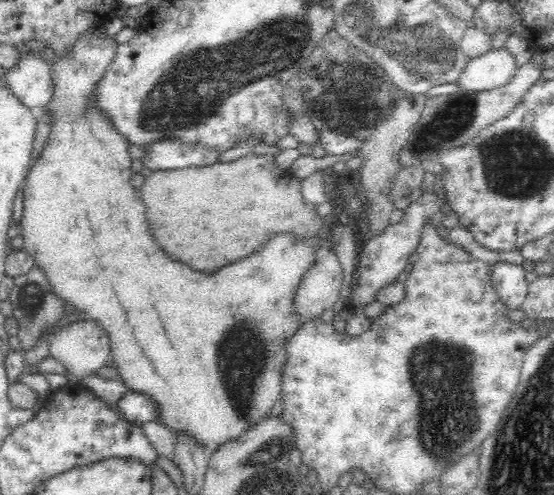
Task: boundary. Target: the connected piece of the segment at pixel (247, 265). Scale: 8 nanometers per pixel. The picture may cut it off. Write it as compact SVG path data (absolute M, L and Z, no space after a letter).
M98 24L95 26L90 26L86 31L80 33L80 35L76 36L76 39L73 40L71 46L68 46L65 51L60 52L60 54L56 55L56 57L52 61L52 65L50 66L50 77L52 78L53 85L53 94L52 97L43 105L43 107L39 110L39 112L46 111L46 115L50 117L50 135L46 137L46 141L44 141L44 147L42 147L42 151L40 151L40 155L36 157L36 161L32 163L32 167L29 167L30 170L27 171L26 177L22 183L22 193L24 194L24 211L22 215L22 221L20 221L20 230L21 235L24 238L24 244L22 249L24 249L28 254L30 254L34 258L35 266L37 266L41 271L44 271L48 282L52 285L52 290L54 290L54 294L60 296L60 298L66 300L66 303L73 305L74 311L78 311L83 313L84 318L90 320L96 320L104 329L108 335L110 348L111 348L111 356L109 359L114 360L114 364L116 364L116 368L118 368L118 375L124 382L126 382L126 386L128 389L134 391L143 391L144 394L151 395L152 398L156 399L156 402L160 404L160 422L166 424L166 426L170 426L172 428L172 432L188 432L188 434L194 434L206 448L214 447L214 450L225 441L229 439L235 438L240 433L246 431L251 425L258 423L262 417L266 417L266 413L272 408L273 405L276 405L276 402L279 401L279 397L281 394L281 373L282 366L284 360L286 359L286 355L284 352L284 345L286 341L295 335L297 329L300 327L299 323L291 316L291 299L294 293L294 290L298 288L300 285L300 279L302 279L302 273L306 271L306 269L310 269L317 261L316 253L321 249L319 244L323 244L323 241L318 241L316 238L311 241L306 242L298 242L296 238L290 238L290 236L286 237L276 237L272 243L268 243L268 247L262 251L262 253L256 253L256 255L252 255L252 257L248 257L248 259L242 259L240 263L232 263L232 265L228 265L228 267L222 267L222 269L218 269L218 271L214 271L214 273L204 273L204 271L194 271L194 269L190 269L188 265L184 265L184 263L176 263L176 261L172 261L172 259L168 259L166 257L166 253L162 251L162 249L158 249L158 245L156 245L154 241L154 237L152 236L151 230L147 225L147 212L146 212L146 204L144 204L140 200L140 195L138 193L138 189L132 186L132 182L130 179L132 177L133 171L130 167L132 167L132 157L130 157L130 151L128 151L129 141L126 139L124 134L120 133L118 130L118 126L114 123L114 120L108 116L108 112L104 110L102 106L96 100L96 87L98 87L98 83L104 79L104 75L106 75L106 71L108 71L108 67L114 63L114 59L116 57L116 53L118 51L118 41L114 39L112 35L108 35L106 33L106 25Z

